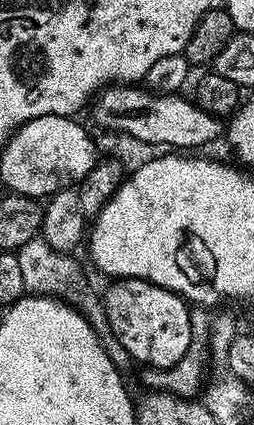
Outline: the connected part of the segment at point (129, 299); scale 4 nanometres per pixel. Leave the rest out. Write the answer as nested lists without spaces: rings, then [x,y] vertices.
[[[118,278],[107,284],[108,291],[102,294],[106,316],[122,348],[126,348],[136,364],[169,370],[186,356],[192,340],[193,311],[185,299],[145,278]]]

